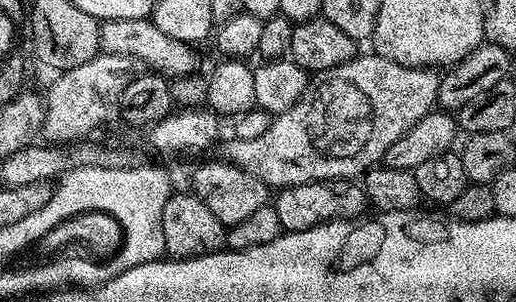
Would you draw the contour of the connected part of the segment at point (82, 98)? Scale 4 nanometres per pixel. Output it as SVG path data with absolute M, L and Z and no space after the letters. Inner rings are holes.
M100 53L93 60L86 64L81 64L78 68L60 73L58 78L45 93L45 120L41 129L41 134L48 143L59 144L62 138L78 139L78 134L83 134L86 130L91 130L94 126L99 126L102 122L107 122L111 118L111 113L116 113L119 105L119 96L126 86L126 79L132 77L132 59L123 57L120 54Z

